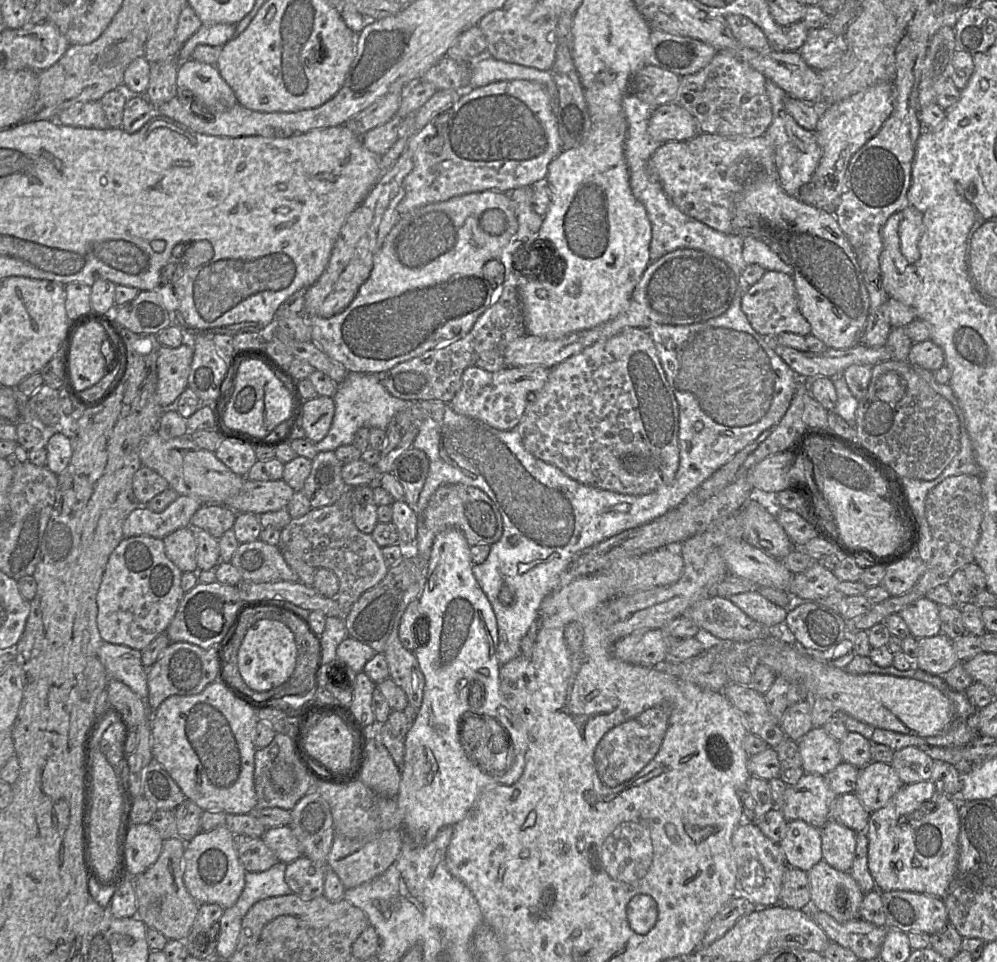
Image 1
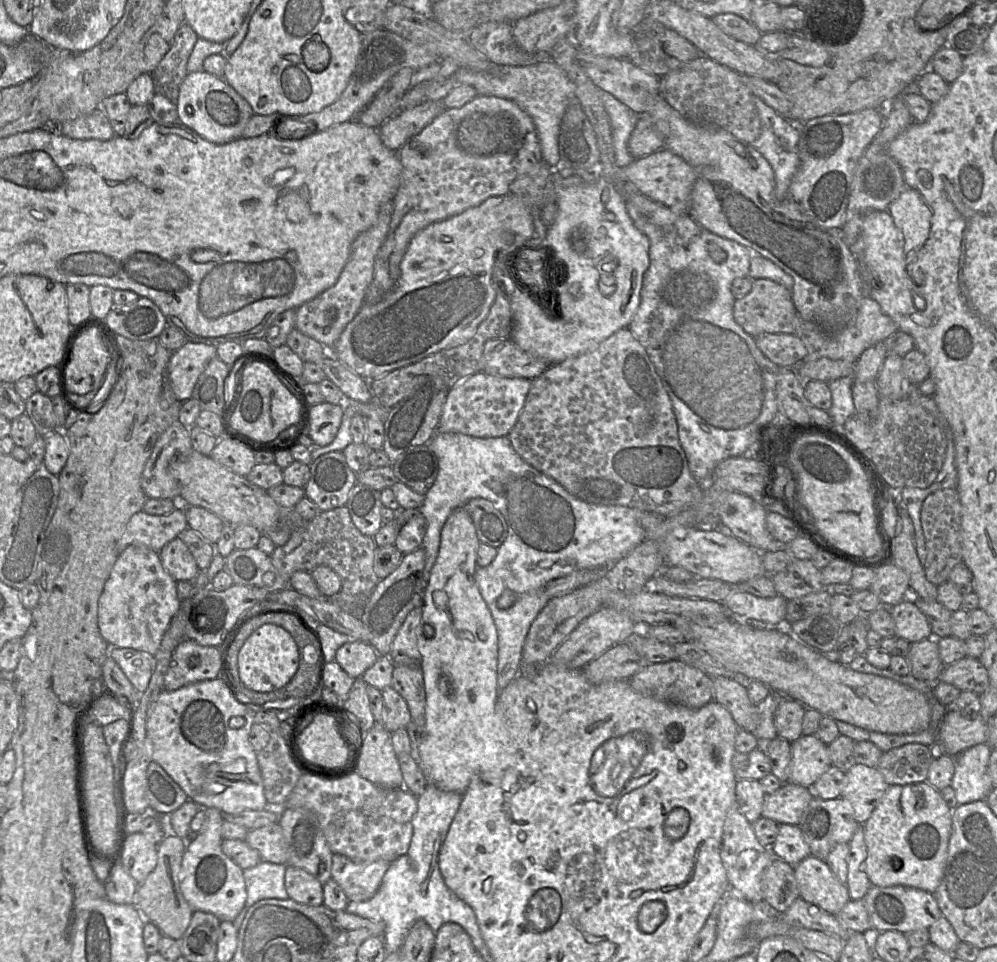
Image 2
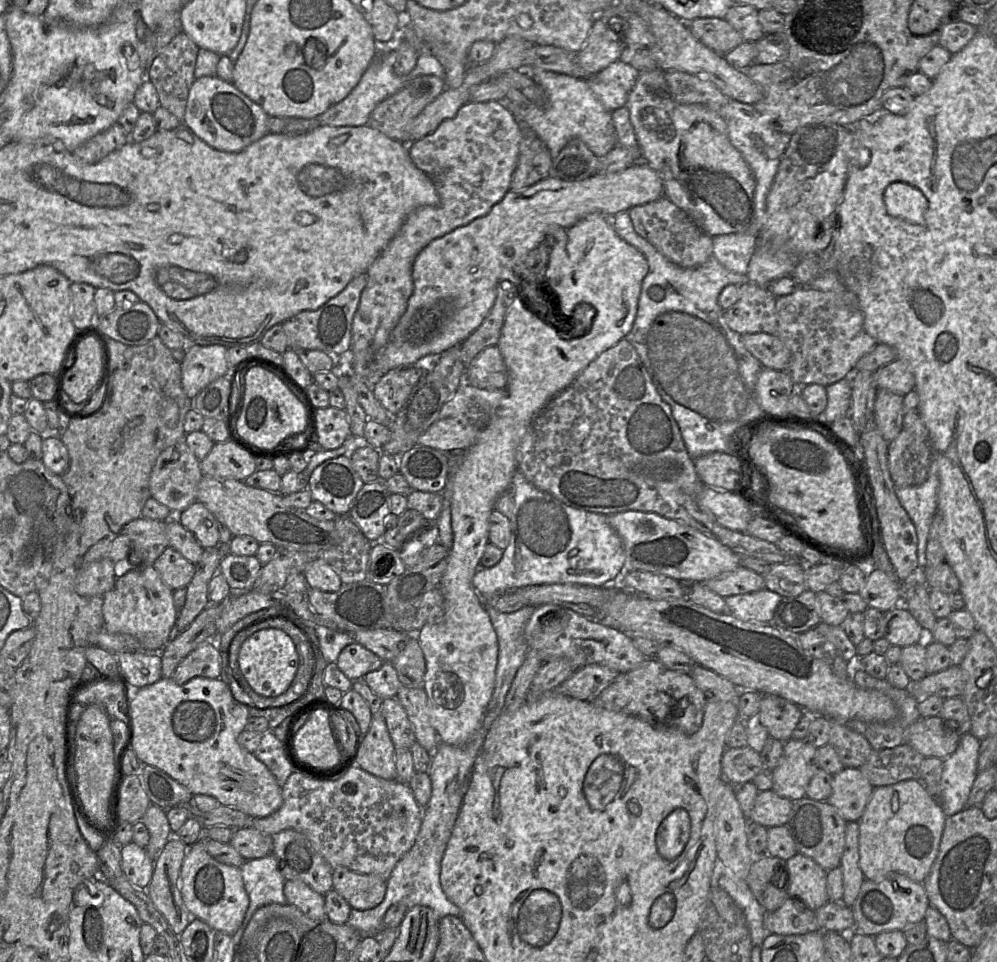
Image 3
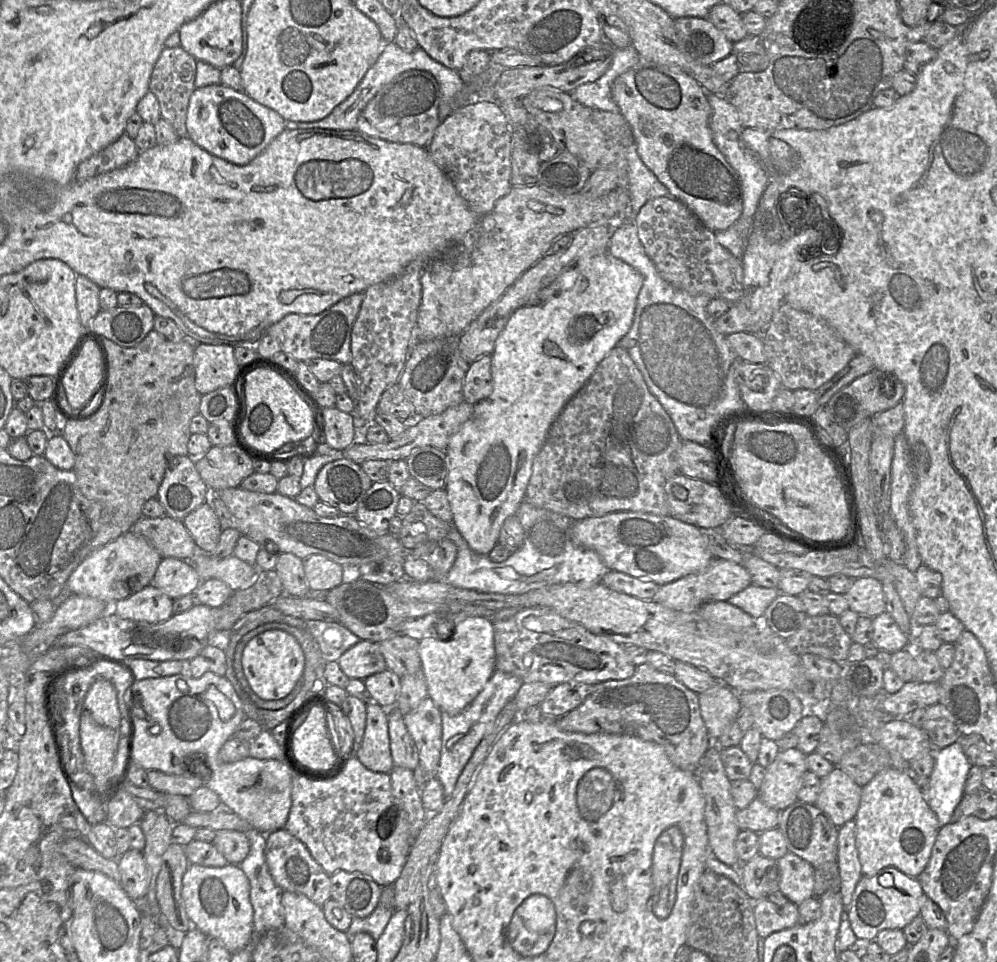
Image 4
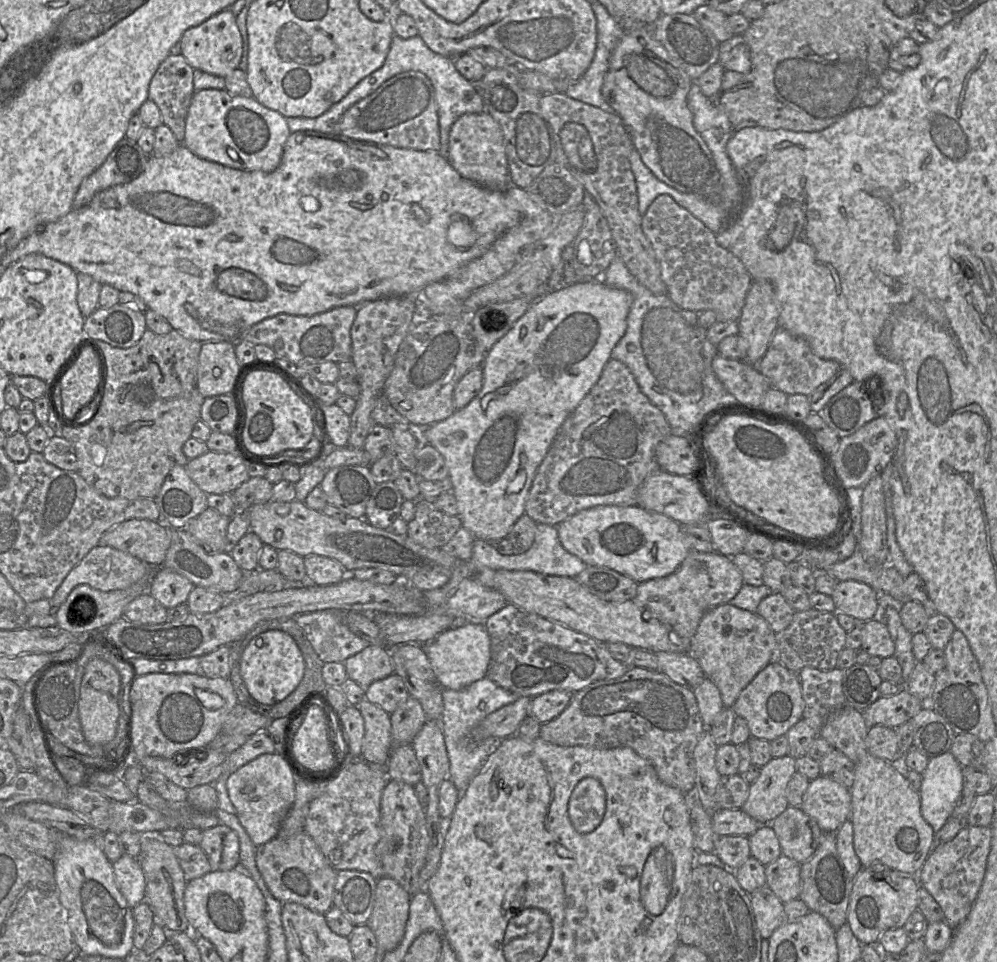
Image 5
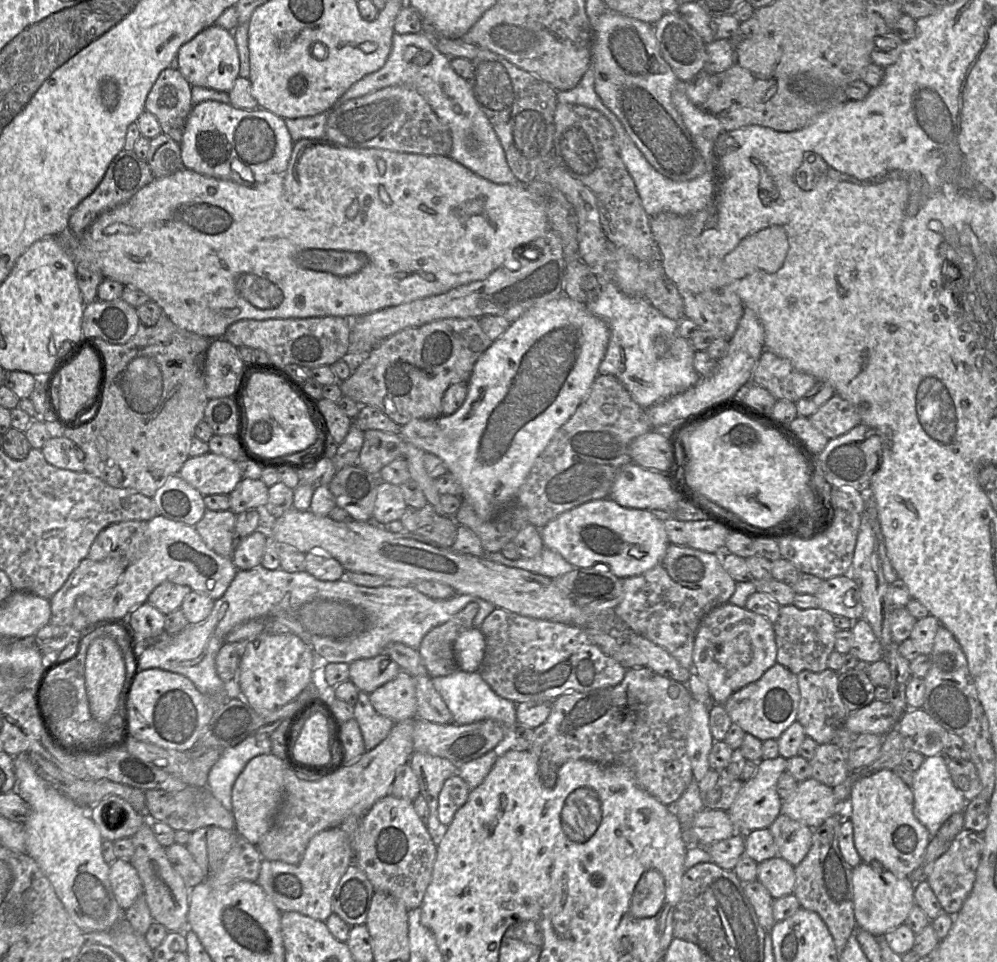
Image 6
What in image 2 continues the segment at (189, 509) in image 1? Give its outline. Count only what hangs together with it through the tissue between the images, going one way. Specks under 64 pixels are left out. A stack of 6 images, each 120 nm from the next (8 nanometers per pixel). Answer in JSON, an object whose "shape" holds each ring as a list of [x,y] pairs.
{"shape":[[[178,505],[177,508],[166,515],[150,515],[141,510],[135,513],[127,523],[124,533],[119,540],[119,554],[131,544],[141,544],[160,553],[167,543],[177,538],[186,528],[188,528],[188,523],[185,507],[182,505]]]}

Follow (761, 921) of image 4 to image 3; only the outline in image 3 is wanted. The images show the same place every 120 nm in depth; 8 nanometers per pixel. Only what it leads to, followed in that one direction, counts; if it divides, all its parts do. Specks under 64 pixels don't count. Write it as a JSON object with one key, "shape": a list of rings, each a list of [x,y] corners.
{"shape":[[[790,896],[777,910],[766,912],[763,923],[767,933],[777,935],[803,935],[821,931],[815,912]]]}

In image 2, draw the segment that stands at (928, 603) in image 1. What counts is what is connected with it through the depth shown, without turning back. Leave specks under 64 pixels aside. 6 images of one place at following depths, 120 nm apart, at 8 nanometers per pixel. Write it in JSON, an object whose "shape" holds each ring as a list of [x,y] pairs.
{"shape":[[[912,596],[889,609],[896,625],[897,638],[903,638],[910,643],[933,638],[931,626]]]}

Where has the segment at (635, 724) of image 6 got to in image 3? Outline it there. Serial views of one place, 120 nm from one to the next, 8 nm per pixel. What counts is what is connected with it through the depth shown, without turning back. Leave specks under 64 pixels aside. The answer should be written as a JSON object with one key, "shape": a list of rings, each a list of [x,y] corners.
{"shape":[[[648,658],[638,668],[618,674],[593,702],[607,710],[637,717],[656,729],[676,729],[691,735],[702,725],[707,698],[690,675],[670,670],[655,658]]]}

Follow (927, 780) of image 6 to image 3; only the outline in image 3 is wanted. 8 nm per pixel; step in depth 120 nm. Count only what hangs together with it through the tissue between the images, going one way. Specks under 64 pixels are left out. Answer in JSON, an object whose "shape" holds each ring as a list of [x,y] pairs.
{"shape":[[[971,733],[961,735],[956,750],[943,759],[939,786],[943,794],[941,806],[946,817],[967,807],[967,800],[977,777],[977,761],[981,741]]]}

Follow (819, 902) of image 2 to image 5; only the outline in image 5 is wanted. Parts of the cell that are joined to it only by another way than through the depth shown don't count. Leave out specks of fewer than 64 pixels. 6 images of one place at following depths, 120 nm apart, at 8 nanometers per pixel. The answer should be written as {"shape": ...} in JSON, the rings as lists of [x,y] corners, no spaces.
{"shape":[[[780,855],[772,863],[765,865],[766,886],[783,903],[799,898],[801,892],[800,865],[784,855]]]}

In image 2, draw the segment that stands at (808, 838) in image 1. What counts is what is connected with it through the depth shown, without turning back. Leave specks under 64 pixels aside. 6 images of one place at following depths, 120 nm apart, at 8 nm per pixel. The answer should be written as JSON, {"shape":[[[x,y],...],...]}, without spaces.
{"shape":[[[779,824],[776,839],[769,849],[775,858],[792,866],[811,855],[810,848],[797,825]]]}

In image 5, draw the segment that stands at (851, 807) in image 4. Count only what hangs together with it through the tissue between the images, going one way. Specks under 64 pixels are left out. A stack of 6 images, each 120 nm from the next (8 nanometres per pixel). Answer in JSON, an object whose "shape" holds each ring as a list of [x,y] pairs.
{"shape":[[[819,775],[810,781],[800,808],[817,822],[824,833],[835,834],[843,822],[850,820],[850,790]]]}

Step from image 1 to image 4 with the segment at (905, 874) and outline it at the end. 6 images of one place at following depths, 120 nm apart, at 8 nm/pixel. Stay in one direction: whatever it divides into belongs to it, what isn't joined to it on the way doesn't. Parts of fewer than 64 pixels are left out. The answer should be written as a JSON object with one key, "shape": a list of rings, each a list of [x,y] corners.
{"shape":[[[886,768],[862,786],[859,807],[854,818],[855,845],[862,876],[881,874],[884,868],[895,868],[917,878],[926,867],[940,825],[925,795],[908,770]]]}

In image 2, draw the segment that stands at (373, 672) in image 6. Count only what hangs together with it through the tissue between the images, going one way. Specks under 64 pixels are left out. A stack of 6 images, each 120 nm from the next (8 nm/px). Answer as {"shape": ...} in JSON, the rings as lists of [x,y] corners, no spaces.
{"shape":[[[350,641],[343,644],[337,651],[335,661],[353,679],[360,678],[380,655],[367,642]]]}

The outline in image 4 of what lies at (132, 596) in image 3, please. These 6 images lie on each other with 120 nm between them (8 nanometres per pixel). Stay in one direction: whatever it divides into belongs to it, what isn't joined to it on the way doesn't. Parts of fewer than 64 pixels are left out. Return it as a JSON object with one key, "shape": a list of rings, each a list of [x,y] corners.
{"shape":[[[153,584],[114,602],[110,605],[110,611],[123,619],[150,624],[162,623],[174,614],[173,600]]]}

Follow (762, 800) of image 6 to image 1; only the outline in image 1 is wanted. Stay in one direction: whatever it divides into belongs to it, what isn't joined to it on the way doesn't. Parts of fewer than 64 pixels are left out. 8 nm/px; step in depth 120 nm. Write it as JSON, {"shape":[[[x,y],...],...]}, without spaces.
{"shape":[[[813,727],[807,734],[797,741],[797,744],[806,774],[825,776],[843,762],[840,754],[839,741],[829,735],[824,727]]]}

